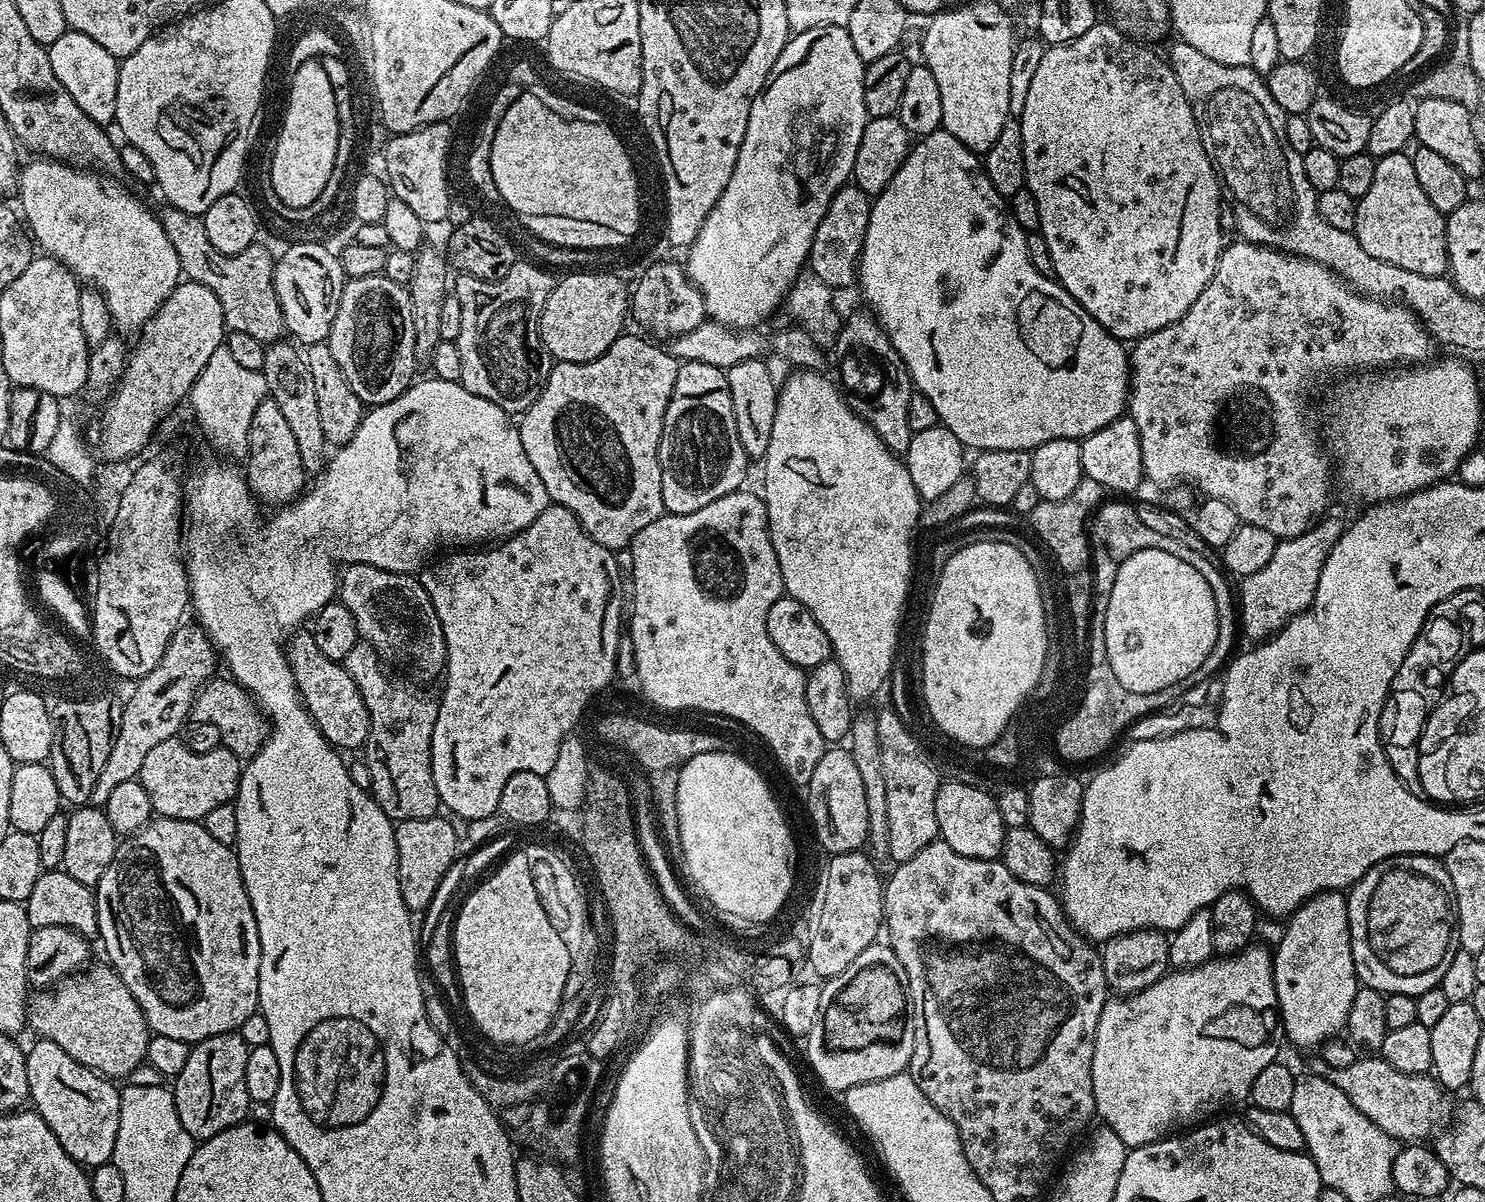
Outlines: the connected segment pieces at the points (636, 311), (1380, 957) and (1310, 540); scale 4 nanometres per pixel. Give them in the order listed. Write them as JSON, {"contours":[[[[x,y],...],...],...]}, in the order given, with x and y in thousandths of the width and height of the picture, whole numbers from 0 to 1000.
{"contours":[[[[442,215],[438,219],[439,220],[432,228],[428,240],[427,236],[424,243],[425,265],[428,265],[429,271],[434,273],[431,275],[439,281],[459,280],[475,265],[473,245],[466,237],[463,225],[454,219],[452,215]]],[[[937,712],[935,715],[928,717],[915,734],[910,736],[907,743],[908,746],[908,766],[909,767],[909,787],[912,794],[912,807],[914,816],[921,822],[925,822],[929,827],[947,827],[947,829],[956,829],[960,824],[969,822],[971,817],[971,810],[976,804],[976,800],[979,797],[982,788],[980,781],[980,748],[979,747],[979,737],[976,734],[976,727],[974,727],[972,718],[966,712]]],[[[897,428],[888,433],[882,442],[870,448],[862,449],[855,468],[846,477],[836,482],[836,488],[835,491],[834,489],[835,521],[837,528],[838,526],[843,534],[850,534],[860,527],[867,517],[884,502],[894,458],[900,453],[901,446],[906,438],[906,433]]]]}

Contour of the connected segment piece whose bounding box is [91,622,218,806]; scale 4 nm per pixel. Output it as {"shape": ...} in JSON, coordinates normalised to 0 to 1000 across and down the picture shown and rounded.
{"shape":[[[129,518],[119,522],[106,554],[91,567],[90,572],[92,573],[87,577],[84,590],[81,592],[80,590],[74,631],[71,631],[71,637],[69,644],[66,644],[66,651],[62,658],[63,670],[69,671],[81,651],[88,651],[94,646],[98,627],[101,627],[106,617],[112,617],[121,610],[119,608],[123,604],[124,598],[127,598],[133,576],[146,562],[147,540],[134,518]]]}

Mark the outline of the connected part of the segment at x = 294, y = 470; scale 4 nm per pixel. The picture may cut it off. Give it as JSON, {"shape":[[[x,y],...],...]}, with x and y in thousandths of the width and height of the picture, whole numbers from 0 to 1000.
{"shape":[[[182,331],[177,333],[171,342],[166,383],[167,383],[167,389],[166,389],[167,406],[178,420],[191,421],[199,416],[206,405],[206,394],[201,378],[197,359],[195,358],[192,345],[187,339],[187,335]]]}

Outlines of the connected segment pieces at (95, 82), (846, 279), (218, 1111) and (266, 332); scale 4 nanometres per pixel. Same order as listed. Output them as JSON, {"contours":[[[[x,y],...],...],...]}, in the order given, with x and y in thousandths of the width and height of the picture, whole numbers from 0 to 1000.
{"contours":[[[[45,26],[39,32],[39,35],[32,37],[34,55],[36,55],[36,62],[39,62],[39,68],[55,88],[57,95],[63,101],[68,105],[73,105],[77,101],[78,86],[79,85],[79,62],[81,54],[79,47],[74,45],[74,42],[71,42],[63,35],[59,28],[55,27]]],[[[572,151],[562,161],[551,191],[548,195],[547,207],[544,212],[545,226],[561,241],[571,240],[577,235],[579,212],[583,198],[583,188],[586,188],[587,166],[576,151]]],[[[161,858],[150,859],[135,866],[129,872],[125,887],[117,896],[116,913],[123,930],[123,937],[130,948],[141,948],[144,943],[149,943],[158,935],[165,934],[164,928],[168,923],[167,908],[166,907],[166,880],[168,870],[162,863]]],[[[110,171],[106,176],[106,186],[108,191],[112,191],[112,198],[114,198],[117,205],[121,225],[126,232],[144,241],[145,247],[149,253],[152,270],[156,275],[168,278],[178,288],[188,284],[192,279],[190,258],[183,230],[185,216],[179,207],[172,202],[160,211],[149,211],[141,205],[141,198],[139,198],[139,188],[135,181],[129,180],[115,171]]]]}

